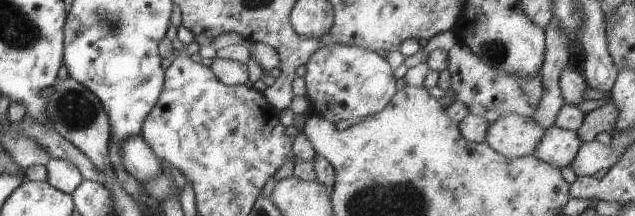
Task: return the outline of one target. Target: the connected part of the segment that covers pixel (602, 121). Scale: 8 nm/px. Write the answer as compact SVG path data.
M611 102L606 103L594 110L589 111L582 117L582 123L576 130L578 139L581 143L594 140L596 135L600 132L610 131L614 129L616 123L616 106Z

